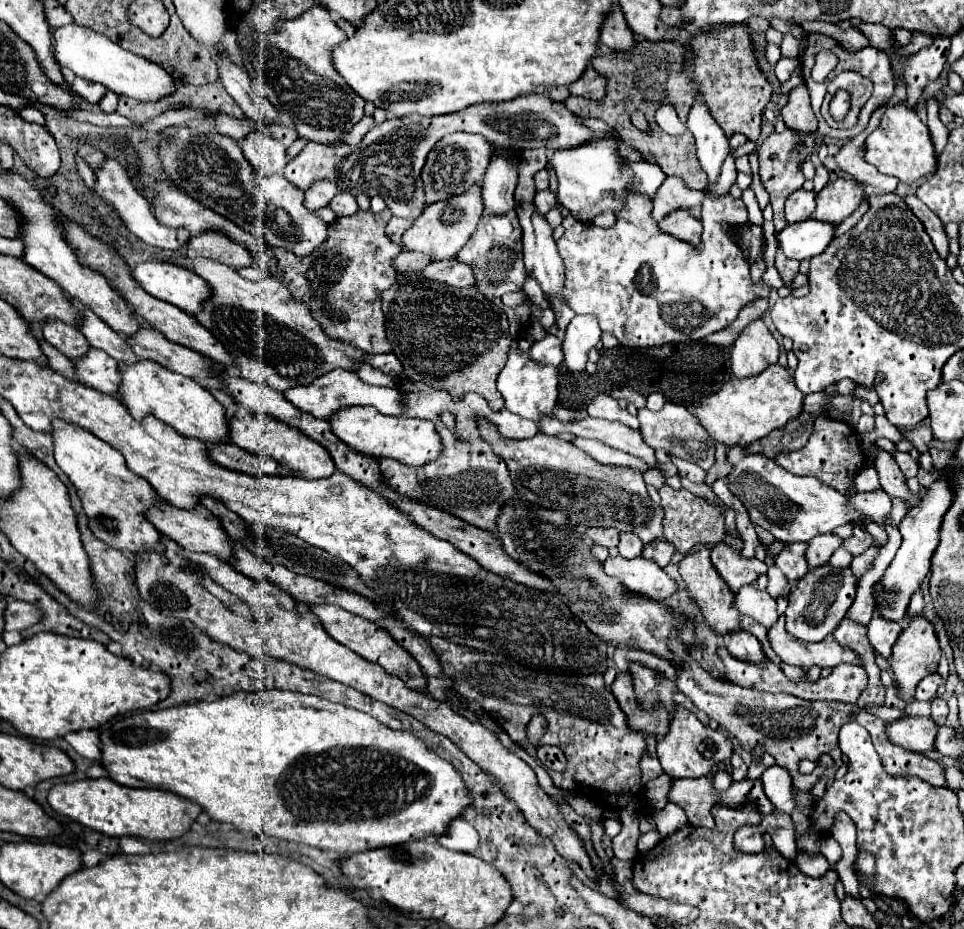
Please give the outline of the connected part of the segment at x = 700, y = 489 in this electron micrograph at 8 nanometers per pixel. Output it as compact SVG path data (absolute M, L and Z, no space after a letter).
M682 480L682 486L684 488L688 488L688 490L692 490L696 496L702 496L702 498L708 498L708 500L712 500L712 502L716 502L716 504L720 504L724 510L728 510L728 506L724 506L716 496L714 496L714 490L708 486L708 484L692 484L690 480Z

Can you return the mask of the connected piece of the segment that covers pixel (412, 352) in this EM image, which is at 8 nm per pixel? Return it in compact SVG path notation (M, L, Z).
M418 272L398 274L398 284L382 294L382 310L386 320L386 334L394 348L396 358L404 366L404 374L410 380L428 380L432 388L446 390L454 400L462 400L466 392L476 392L486 398L492 410L500 410L502 394L496 388L496 378L506 364L508 348L510 348L510 332L508 320L502 308L494 302L488 302L482 294L474 292L474 288L450 288L446 284L438 284L434 280L422 278Z

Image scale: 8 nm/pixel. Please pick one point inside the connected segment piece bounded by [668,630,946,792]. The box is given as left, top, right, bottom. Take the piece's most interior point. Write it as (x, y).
(791, 729)

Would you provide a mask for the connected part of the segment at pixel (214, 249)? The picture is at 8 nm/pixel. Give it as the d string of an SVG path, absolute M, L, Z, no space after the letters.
M206 230L202 234L192 236L186 244L186 254L190 258L210 258L232 268L250 266L254 262L252 254L246 250L244 244L232 240L230 236L218 230Z

